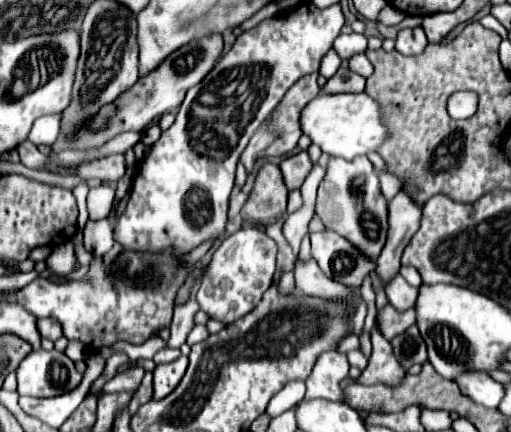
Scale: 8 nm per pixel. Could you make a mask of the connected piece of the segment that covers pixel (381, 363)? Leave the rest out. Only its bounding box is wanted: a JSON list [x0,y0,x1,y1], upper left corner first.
[342,327,404,389]

